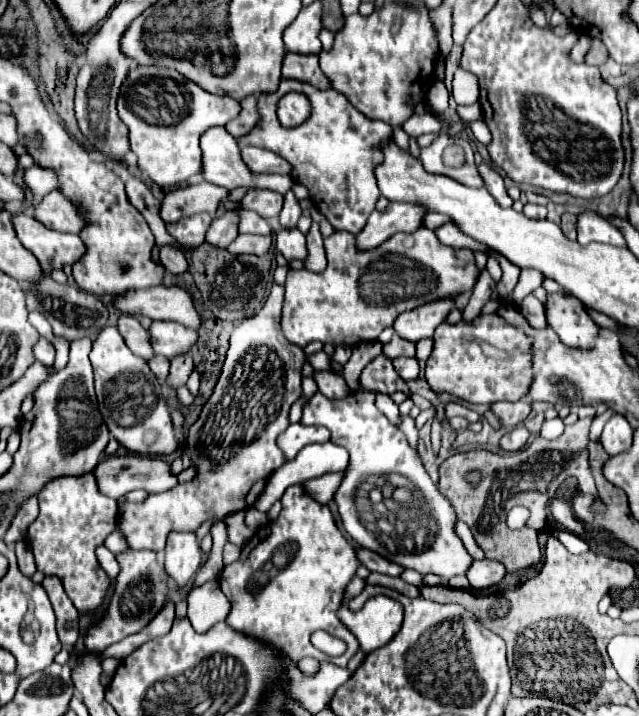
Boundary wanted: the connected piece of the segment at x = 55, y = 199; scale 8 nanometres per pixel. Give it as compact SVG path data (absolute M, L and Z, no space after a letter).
M52 190L46 194L32 210L34 218L42 222L44 226L50 226L50 230L58 232L72 232L78 234L80 228L84 226L84 220L80 218L76 206L62 196L58 190Z

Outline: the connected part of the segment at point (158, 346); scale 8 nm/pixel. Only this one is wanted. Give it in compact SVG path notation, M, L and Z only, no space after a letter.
M152 322L148 334L154 352L166 358L190 352L198 338L196 330L188 330L186 326L176 322Z

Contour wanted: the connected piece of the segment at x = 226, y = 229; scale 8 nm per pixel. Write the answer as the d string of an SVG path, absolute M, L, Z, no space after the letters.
M224 214L224 216L216 218L216 220L212 220L212 224L210 224L208 232L206 232L206 244L224 250L238 236L236 222L238 222L236 214Z

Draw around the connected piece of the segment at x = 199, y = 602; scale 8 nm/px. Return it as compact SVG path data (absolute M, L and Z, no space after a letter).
M210 580L202 586L196 586L188 594L188 620L196 632L206 632L214 624L222 622L230 612L230 602L218 590L218 582Z

